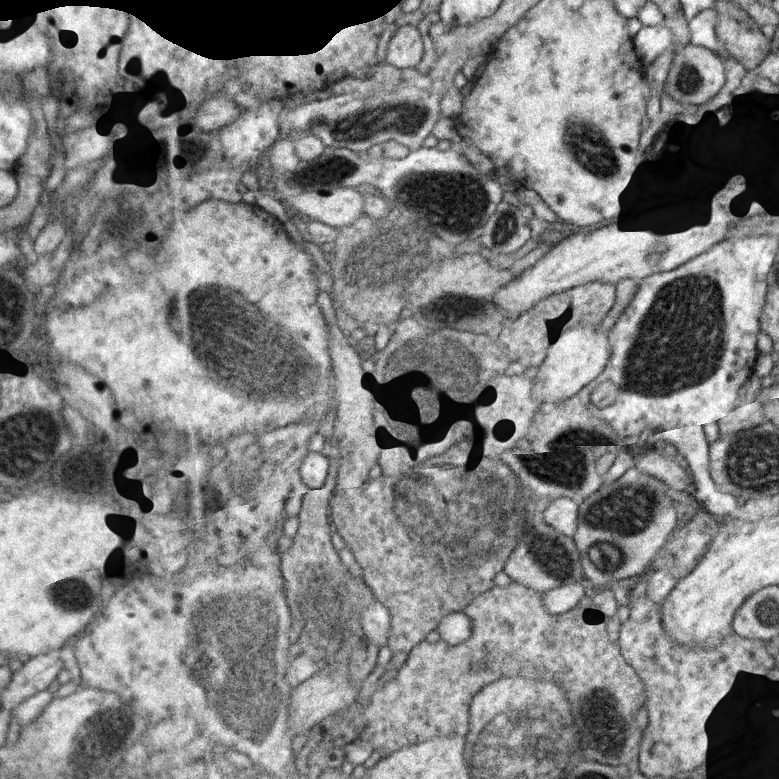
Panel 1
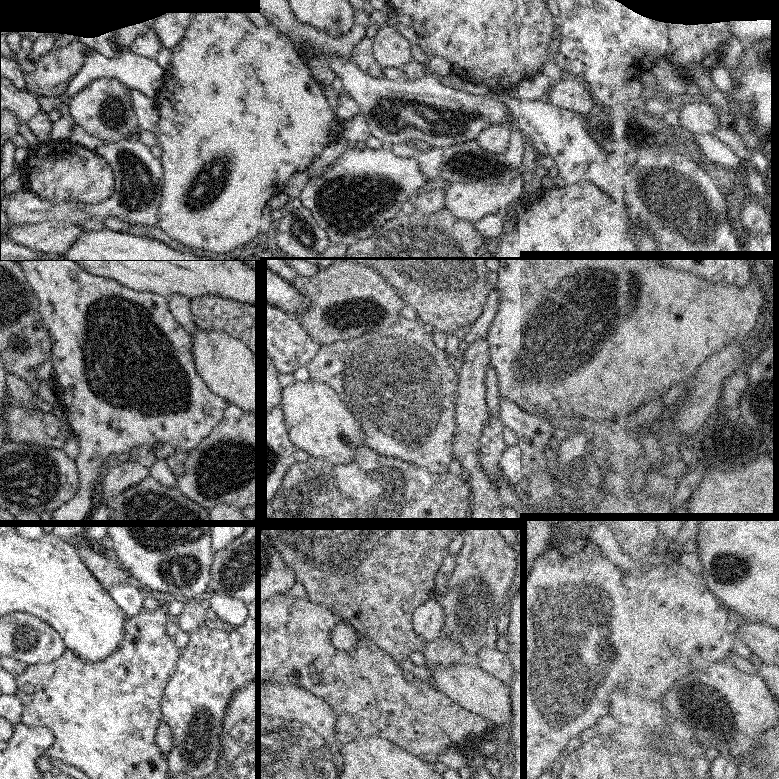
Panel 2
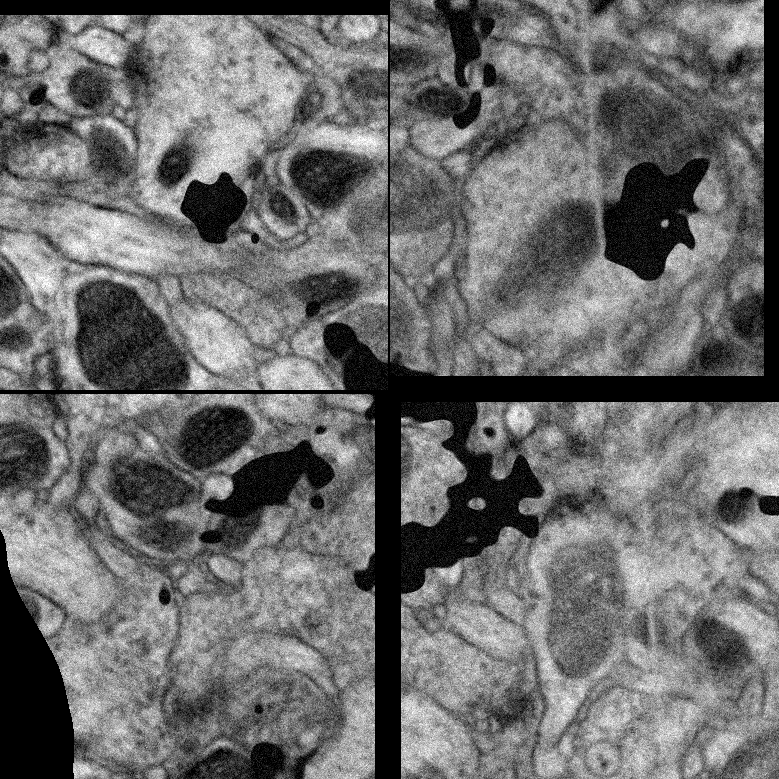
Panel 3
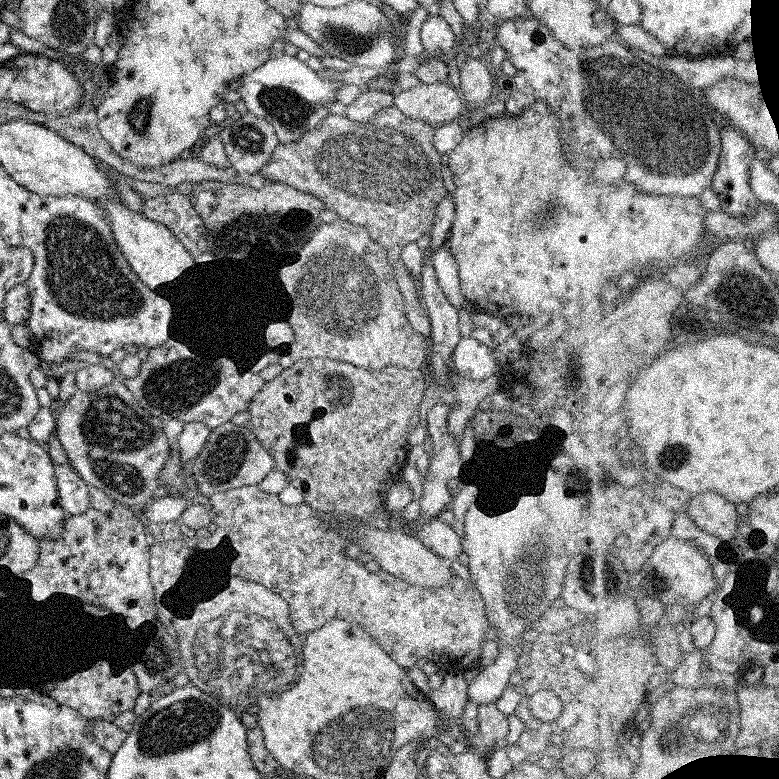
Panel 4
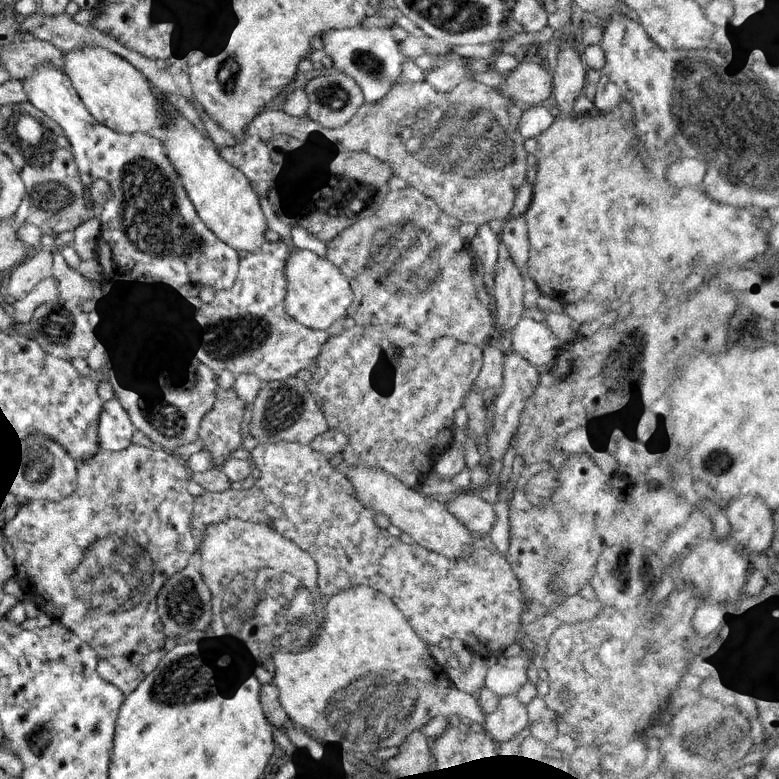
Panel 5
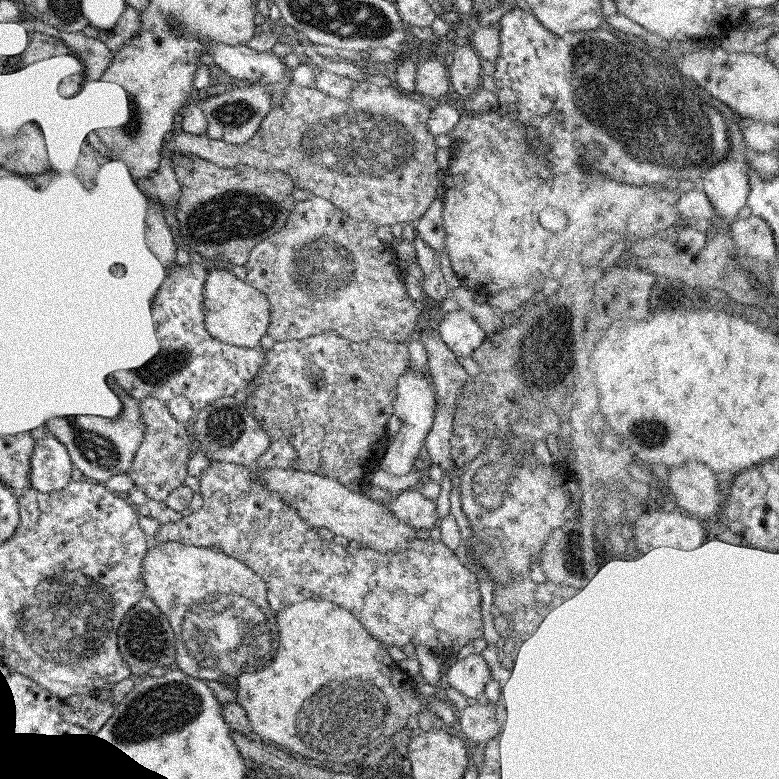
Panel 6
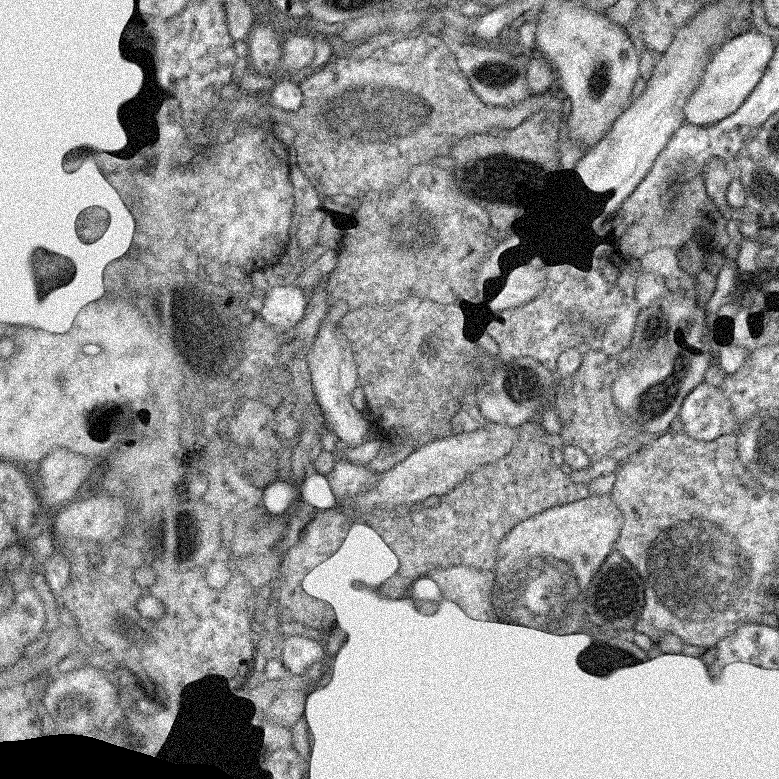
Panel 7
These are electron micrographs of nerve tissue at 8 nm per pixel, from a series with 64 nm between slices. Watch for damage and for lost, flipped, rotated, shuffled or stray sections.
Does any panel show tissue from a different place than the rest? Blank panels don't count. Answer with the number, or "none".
none

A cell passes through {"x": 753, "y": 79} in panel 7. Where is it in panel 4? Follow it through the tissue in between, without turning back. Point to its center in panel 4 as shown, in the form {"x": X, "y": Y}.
{"x": 37, "y": 159}

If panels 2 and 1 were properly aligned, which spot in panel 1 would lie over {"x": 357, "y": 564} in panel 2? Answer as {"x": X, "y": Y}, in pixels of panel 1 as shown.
{"x": 439, "y": 556}

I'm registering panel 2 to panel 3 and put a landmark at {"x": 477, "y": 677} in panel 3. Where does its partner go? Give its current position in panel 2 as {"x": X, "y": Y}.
{"x": 450, "y": 727}

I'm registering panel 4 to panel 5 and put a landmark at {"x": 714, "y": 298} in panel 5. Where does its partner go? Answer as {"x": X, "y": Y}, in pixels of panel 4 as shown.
{"x": 648, "y": 292}

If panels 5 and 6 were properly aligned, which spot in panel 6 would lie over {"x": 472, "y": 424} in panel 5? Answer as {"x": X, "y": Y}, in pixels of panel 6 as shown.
{"x": 411, "y": 425}

